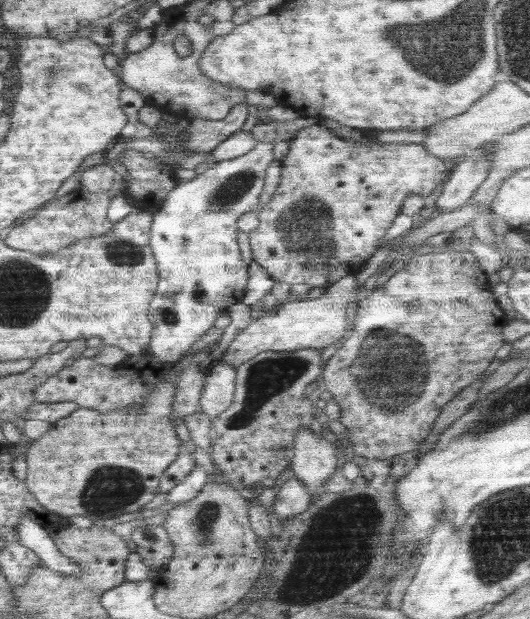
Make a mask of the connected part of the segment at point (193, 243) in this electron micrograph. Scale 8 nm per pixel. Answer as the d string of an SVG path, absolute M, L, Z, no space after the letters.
M259 142L240 157L200 168L197 177L188 182L179 182L153 213L149 246L157 261L158 285L148 308L148 317L153 323L148 354L161 362L179 362L192 344L215 326L214 320L243 298L249 271L248 264L243 262L237 242L237 221L246 212L256 211L265 186L265 170L276 159L275 146L276 142Z

